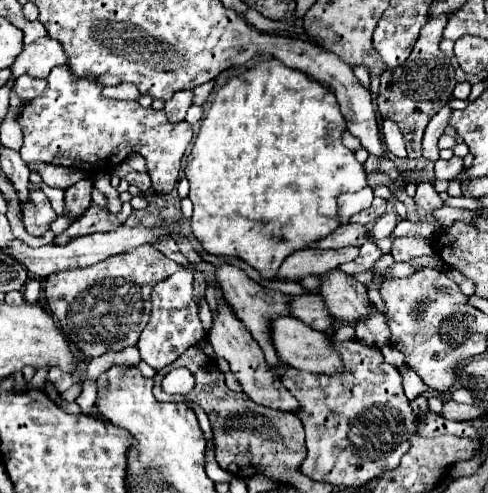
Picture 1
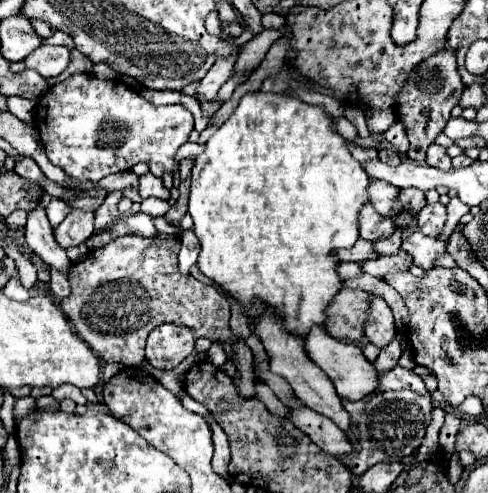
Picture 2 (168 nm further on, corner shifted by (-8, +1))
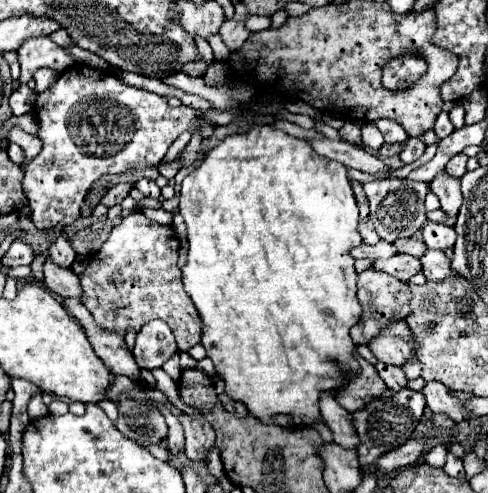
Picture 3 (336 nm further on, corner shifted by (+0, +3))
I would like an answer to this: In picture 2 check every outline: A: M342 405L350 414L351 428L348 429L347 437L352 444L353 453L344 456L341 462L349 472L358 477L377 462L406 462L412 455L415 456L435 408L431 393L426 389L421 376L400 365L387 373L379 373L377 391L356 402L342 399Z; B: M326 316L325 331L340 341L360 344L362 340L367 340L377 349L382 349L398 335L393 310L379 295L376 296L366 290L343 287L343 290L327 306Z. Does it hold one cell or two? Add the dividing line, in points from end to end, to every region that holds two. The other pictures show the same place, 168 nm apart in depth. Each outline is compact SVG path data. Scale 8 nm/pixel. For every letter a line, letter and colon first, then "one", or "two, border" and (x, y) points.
A: one
B: two, border (374, 295), (369, 302), (367, 319), (364, 325), (364, 339)

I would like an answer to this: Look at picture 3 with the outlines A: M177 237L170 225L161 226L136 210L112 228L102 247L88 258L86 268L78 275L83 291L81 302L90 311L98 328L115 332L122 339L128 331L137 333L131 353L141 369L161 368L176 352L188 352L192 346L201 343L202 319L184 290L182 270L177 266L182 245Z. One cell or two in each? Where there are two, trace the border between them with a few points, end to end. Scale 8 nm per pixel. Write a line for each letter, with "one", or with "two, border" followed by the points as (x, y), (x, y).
A: two, border (136, 332), (151, 319), (161, 319), (167, 323), (171, 330), (179, 351)

